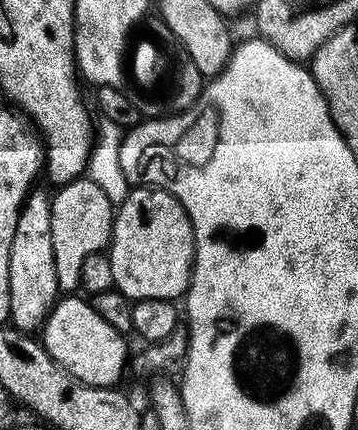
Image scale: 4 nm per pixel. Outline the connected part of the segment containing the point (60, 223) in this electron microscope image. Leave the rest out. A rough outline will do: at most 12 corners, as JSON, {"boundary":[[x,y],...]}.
{"boundary":[[87,176],[50,199],[56,284],[80,289],[108,249],[115,204]]}

